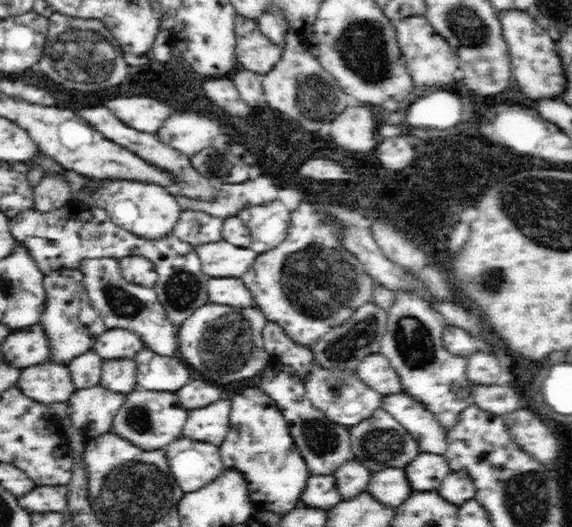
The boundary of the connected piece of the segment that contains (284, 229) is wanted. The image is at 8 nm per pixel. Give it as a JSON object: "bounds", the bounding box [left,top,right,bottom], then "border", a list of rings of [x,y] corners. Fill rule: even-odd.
{"bounds":[238,202,291,254],"border":[[[270,202],[265,206],[247,208],[238,217],[249,229],[249,247],[261,254],[283,242],[289,230],[291,211],[283,202]]]}

